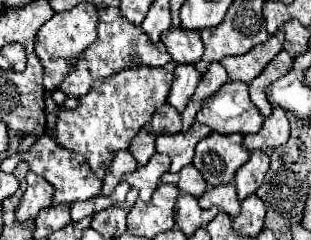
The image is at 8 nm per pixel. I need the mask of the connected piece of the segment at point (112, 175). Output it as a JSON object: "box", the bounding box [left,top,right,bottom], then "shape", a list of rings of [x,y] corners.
{"box":[102,151,138,195],"shape":[[[120,151],[114,155],[108,171],[106,171],[106,177],[104,177],[104,187],[102,187],[102,195],[108,195],[112,193],[112,189],[122,181],[122,175],[124,173],[132,173],[136,171],[138,163],[136,159],[132,157],[130,151]]]}

